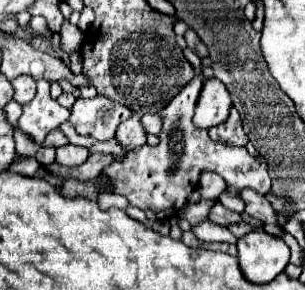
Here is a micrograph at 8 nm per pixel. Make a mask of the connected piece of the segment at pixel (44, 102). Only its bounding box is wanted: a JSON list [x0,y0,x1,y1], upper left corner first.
[17,80,71,146]

